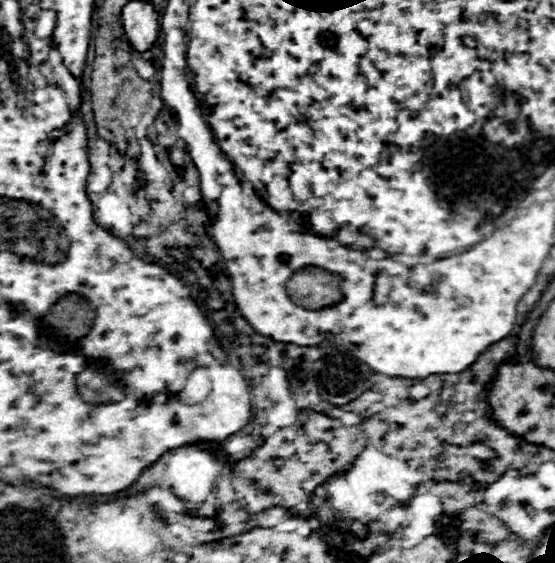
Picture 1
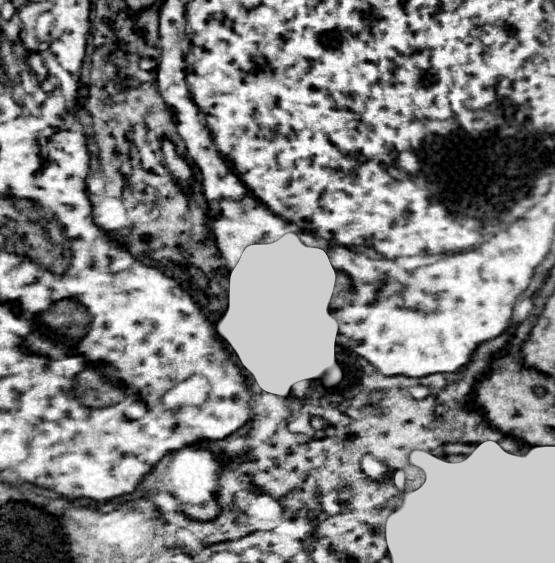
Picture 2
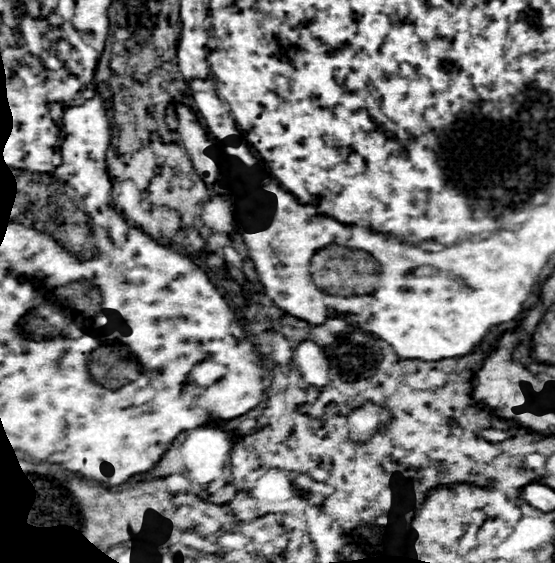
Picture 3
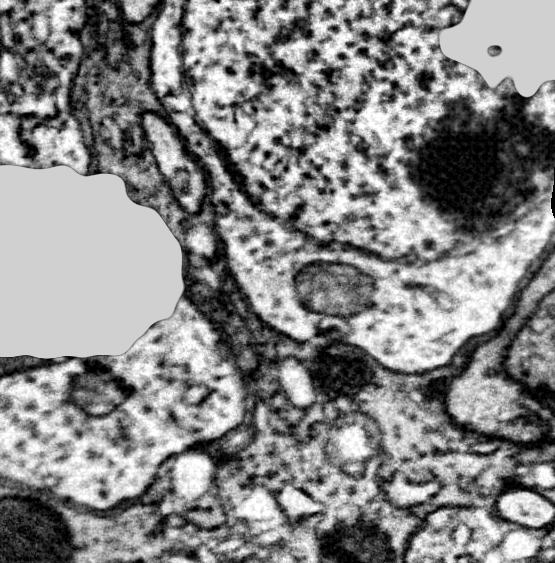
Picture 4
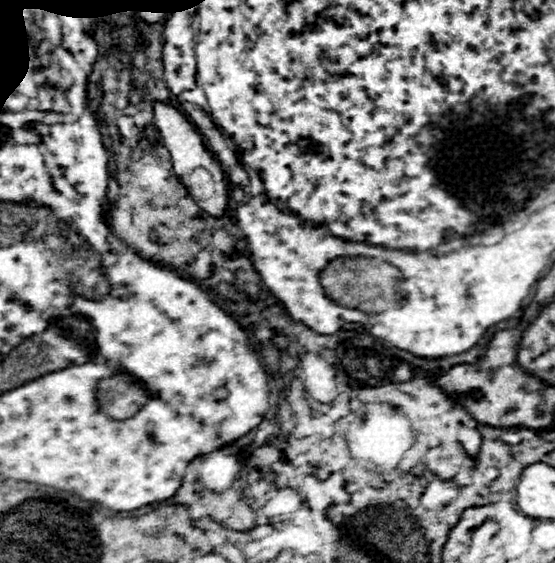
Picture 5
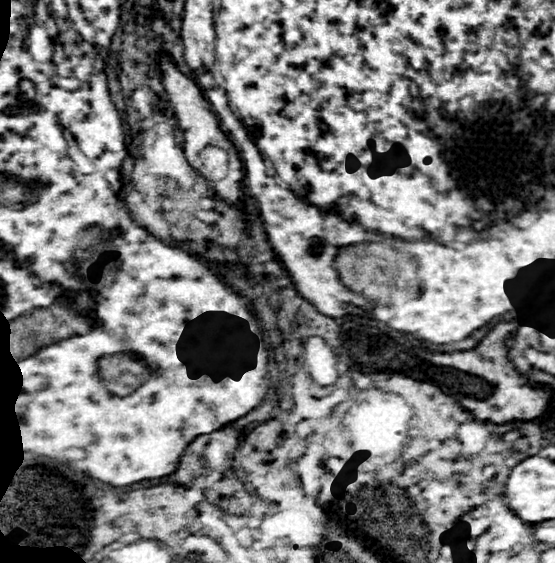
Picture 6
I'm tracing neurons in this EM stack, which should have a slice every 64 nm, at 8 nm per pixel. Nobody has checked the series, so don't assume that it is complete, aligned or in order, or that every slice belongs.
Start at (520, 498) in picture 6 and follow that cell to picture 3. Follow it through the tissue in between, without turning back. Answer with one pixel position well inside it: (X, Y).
(539, 496)

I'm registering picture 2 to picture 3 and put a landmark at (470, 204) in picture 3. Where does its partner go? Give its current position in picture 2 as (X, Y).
(450, 219)

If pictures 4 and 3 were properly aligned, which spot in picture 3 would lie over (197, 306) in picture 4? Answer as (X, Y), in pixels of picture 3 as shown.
(214, 285)

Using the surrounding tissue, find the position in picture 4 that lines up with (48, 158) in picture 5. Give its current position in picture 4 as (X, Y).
(30, 156)

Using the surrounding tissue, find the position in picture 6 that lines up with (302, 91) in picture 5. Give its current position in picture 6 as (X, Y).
(320, 75)

